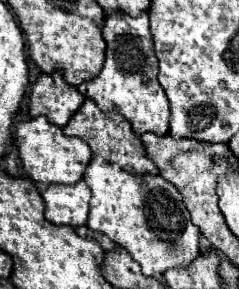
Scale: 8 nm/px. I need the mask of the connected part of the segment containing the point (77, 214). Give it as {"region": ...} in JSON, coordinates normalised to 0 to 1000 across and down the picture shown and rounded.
{"region":[[[335,623],[310,644],[218,637],[176,671],[192,706],[192,754],[234,782],[351,782],[368,761],[368,699],[377,699],[377,651]]]}

